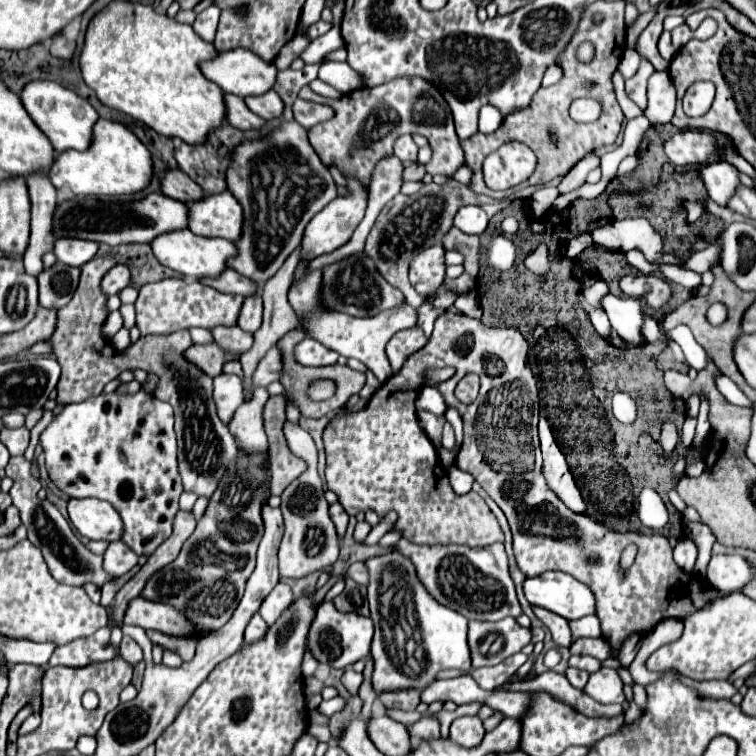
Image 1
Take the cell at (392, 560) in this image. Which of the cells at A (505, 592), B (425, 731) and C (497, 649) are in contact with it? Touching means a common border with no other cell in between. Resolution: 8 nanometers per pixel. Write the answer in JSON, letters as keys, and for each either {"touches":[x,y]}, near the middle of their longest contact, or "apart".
{"A":{"touches":[426,588]},"B":"apart","C":{"touches":[468,644]}}

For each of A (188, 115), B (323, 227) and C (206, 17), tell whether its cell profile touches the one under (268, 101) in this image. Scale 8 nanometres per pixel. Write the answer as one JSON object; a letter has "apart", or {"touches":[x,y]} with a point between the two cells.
{"A":"apart","B":"apart","C":"apart"}

